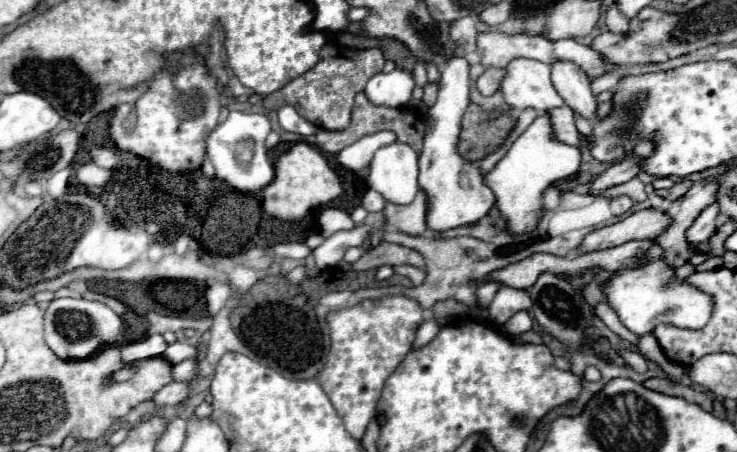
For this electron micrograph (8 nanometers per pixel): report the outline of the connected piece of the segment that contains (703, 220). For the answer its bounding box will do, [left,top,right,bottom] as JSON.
[685,203,719,245]

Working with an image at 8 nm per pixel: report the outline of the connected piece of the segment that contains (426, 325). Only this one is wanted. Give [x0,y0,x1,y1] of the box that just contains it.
[413,317,441,347]

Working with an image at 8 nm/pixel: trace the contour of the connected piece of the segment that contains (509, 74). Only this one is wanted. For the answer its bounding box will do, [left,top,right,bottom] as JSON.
[501,59,565,111]

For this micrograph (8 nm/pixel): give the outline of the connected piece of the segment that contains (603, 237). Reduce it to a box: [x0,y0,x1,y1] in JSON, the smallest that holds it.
[579,209,669,253]

